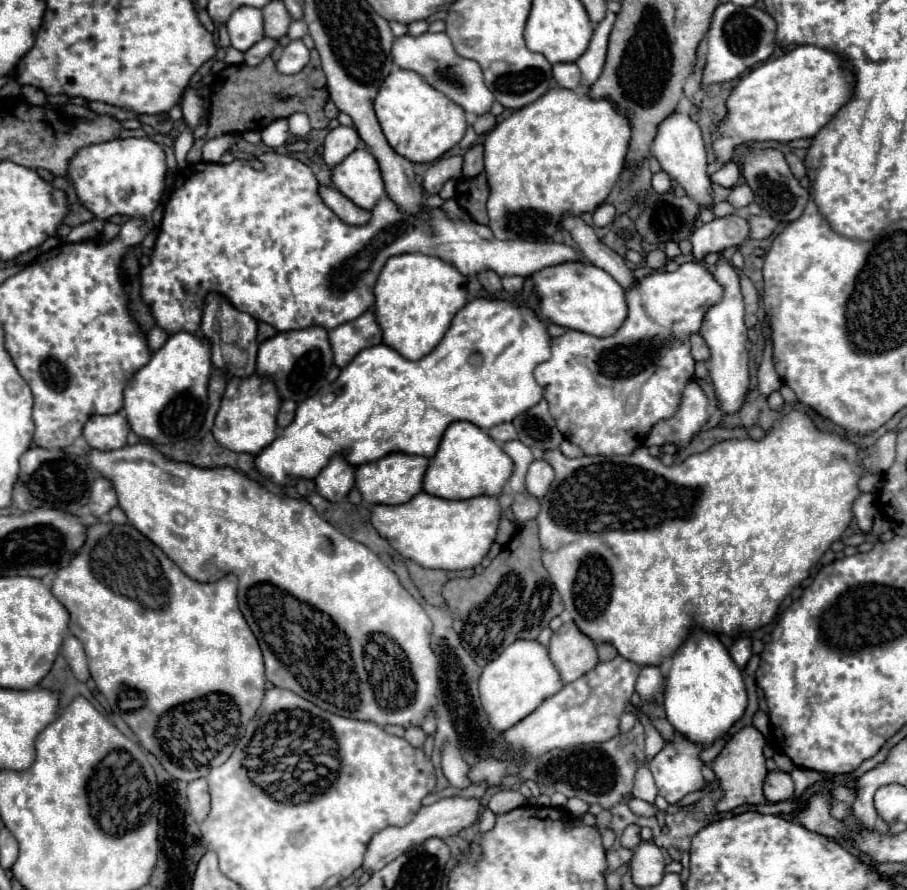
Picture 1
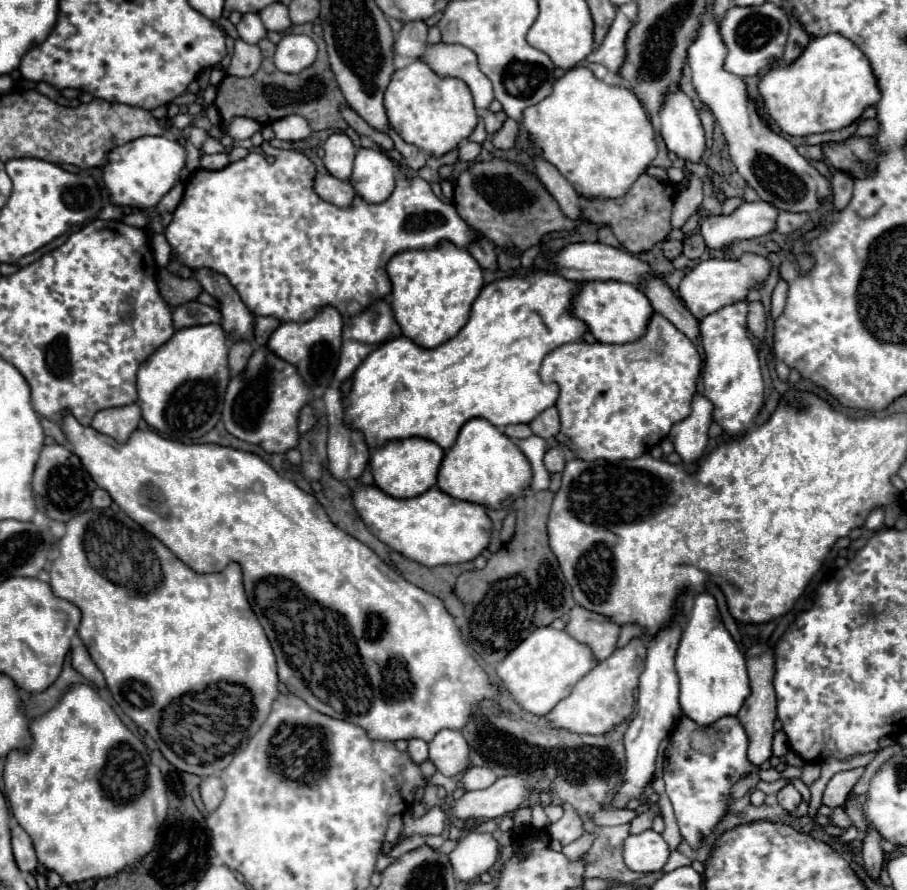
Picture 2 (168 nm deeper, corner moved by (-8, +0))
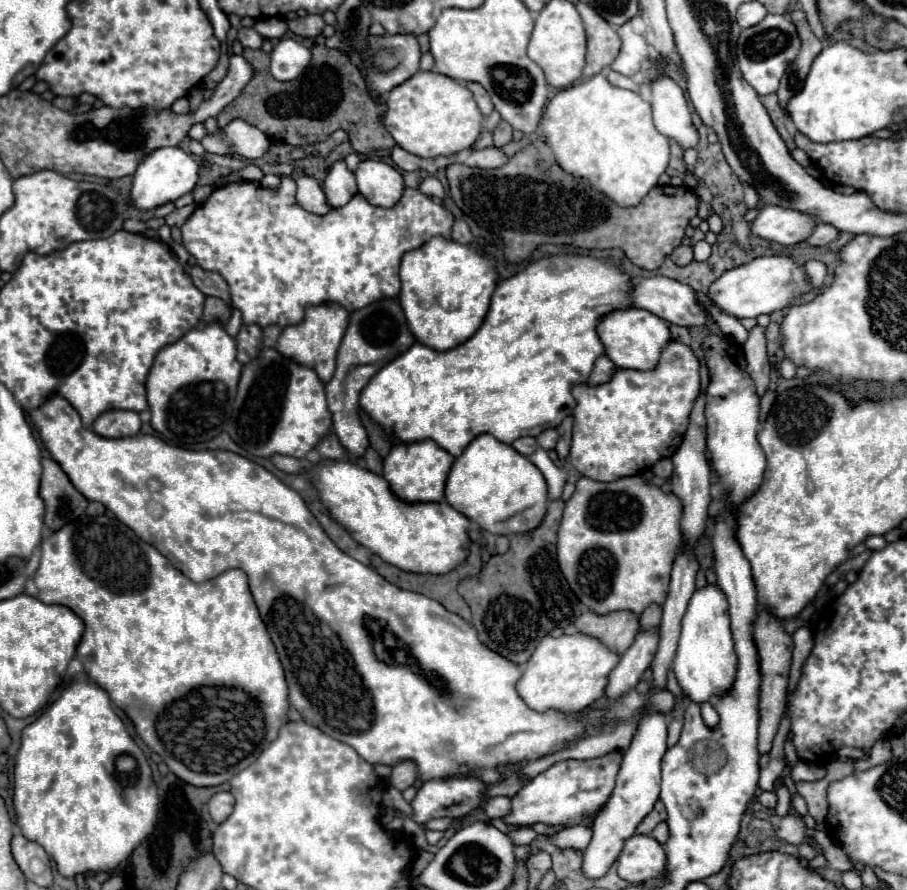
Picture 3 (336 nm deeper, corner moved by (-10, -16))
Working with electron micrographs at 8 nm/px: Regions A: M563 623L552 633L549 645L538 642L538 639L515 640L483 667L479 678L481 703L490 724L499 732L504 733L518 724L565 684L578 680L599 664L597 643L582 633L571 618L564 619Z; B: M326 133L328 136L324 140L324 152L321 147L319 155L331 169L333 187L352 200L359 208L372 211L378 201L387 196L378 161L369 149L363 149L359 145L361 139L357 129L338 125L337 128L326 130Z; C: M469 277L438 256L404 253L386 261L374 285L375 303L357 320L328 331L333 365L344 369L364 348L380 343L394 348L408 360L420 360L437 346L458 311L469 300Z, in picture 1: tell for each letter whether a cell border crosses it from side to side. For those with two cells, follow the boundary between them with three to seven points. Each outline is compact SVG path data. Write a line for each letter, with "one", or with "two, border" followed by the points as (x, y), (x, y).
A: two, border (547, 645), (549, 657), (565, 683)
B: two, border (359, 147), (356, 147), (331, 169)
C: two, border (372, 308), (376, 321), (380, 326), (383, 342)

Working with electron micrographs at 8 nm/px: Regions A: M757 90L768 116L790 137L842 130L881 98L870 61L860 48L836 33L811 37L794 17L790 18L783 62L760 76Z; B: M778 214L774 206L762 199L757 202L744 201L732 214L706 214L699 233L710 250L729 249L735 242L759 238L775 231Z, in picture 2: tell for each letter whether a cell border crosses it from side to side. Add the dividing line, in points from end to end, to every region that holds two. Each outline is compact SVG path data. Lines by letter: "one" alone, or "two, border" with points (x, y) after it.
A: two, border (811, 37), (794, 59), (783, 62)
B: one

